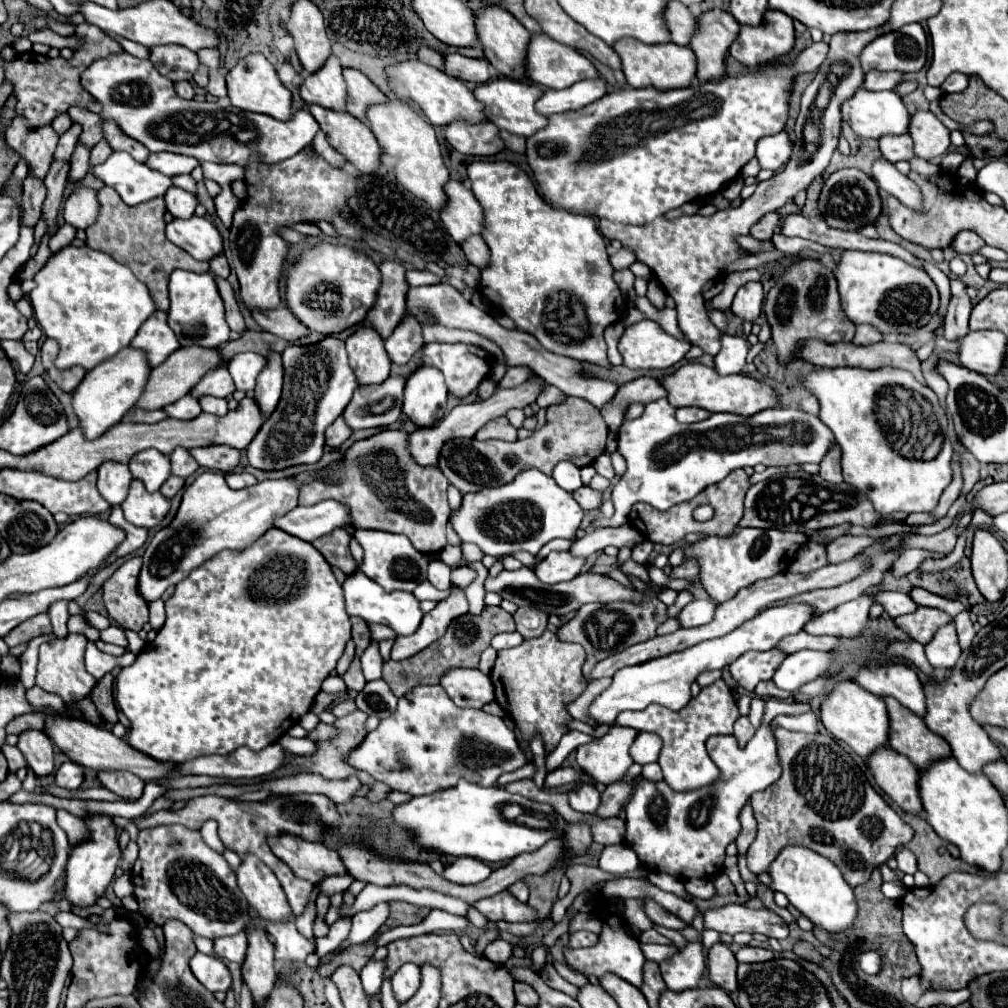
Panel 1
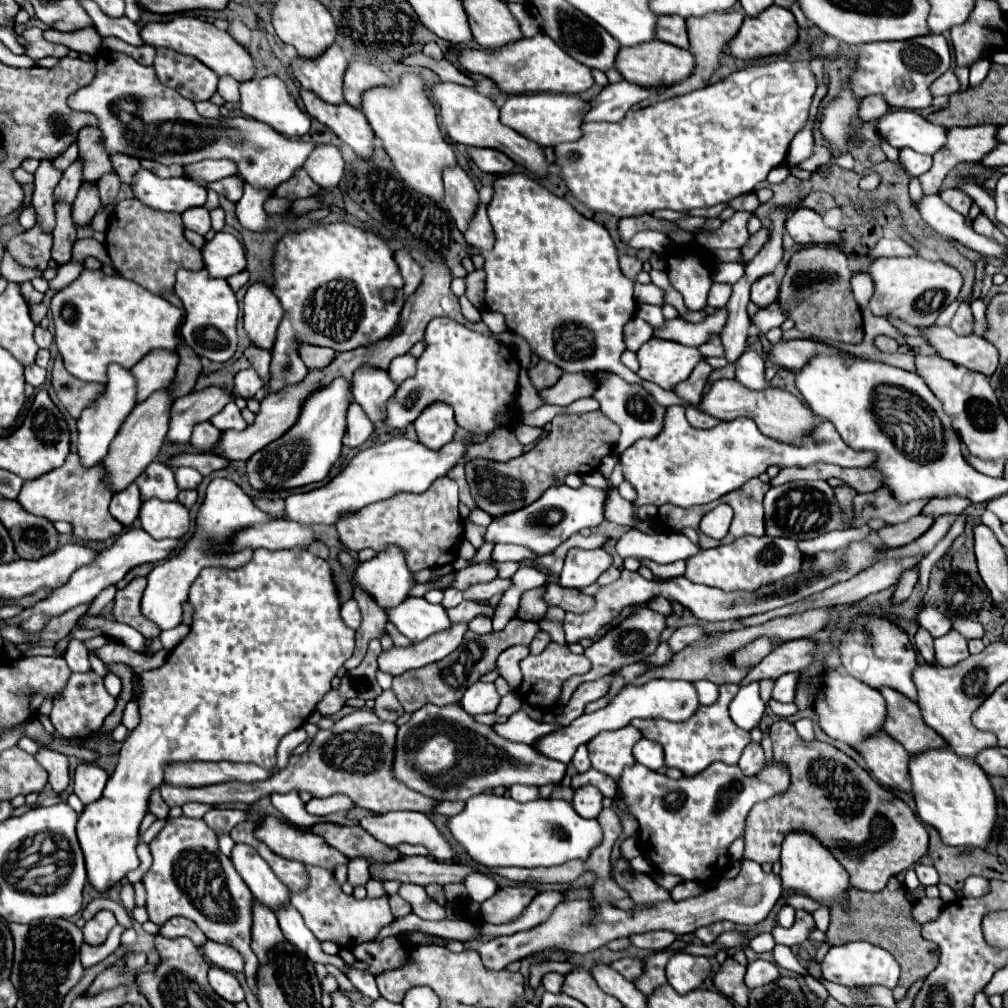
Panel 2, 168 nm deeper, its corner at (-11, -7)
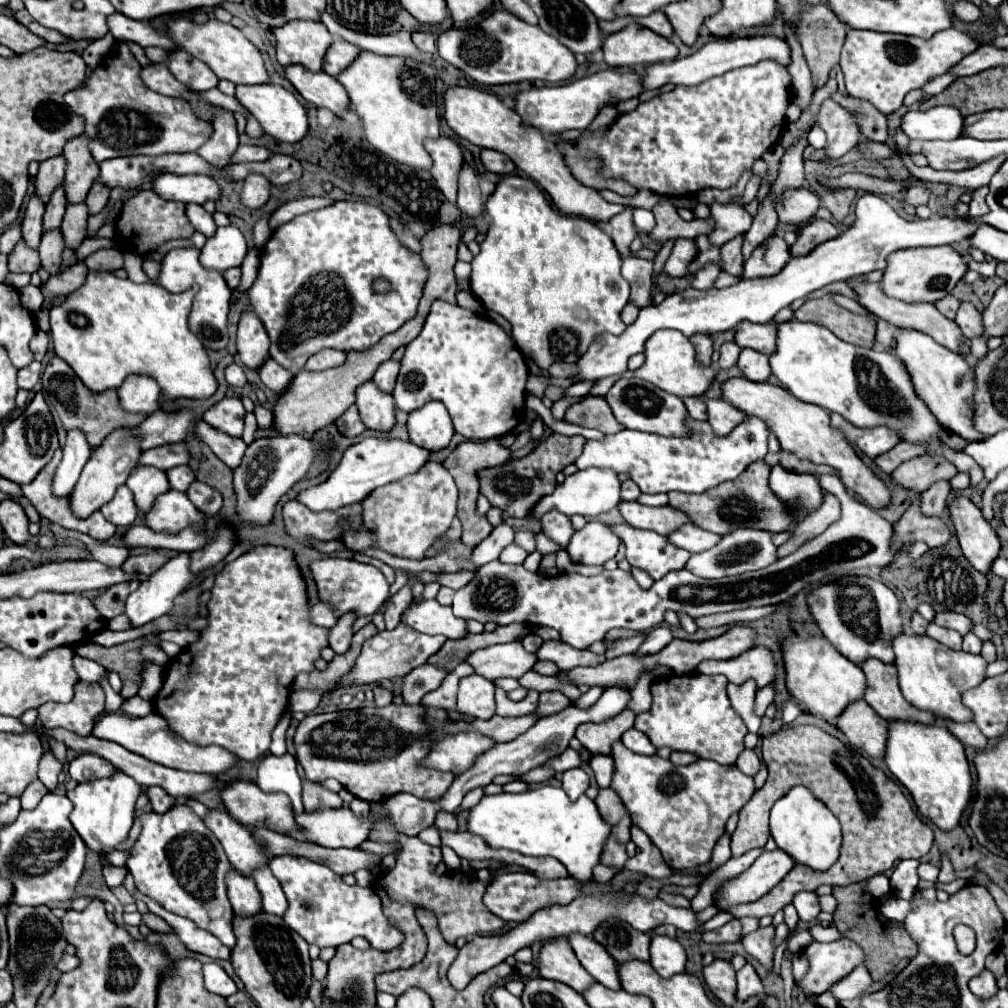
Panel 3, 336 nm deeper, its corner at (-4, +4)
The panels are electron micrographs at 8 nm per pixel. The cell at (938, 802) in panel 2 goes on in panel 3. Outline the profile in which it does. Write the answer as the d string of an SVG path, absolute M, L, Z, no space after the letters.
M899 719L889 721L885 763L889 771L911 791L921 815L929 817L943 831L957 827L971 797L971 771L963 745L949 735L949 729L943 727L941 721L931 725Z

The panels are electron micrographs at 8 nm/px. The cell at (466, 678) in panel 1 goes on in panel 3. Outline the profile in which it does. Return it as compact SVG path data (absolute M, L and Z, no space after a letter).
M469 675L459 681L457 711L475 719L491 719L495 715L495 685L493 681Z

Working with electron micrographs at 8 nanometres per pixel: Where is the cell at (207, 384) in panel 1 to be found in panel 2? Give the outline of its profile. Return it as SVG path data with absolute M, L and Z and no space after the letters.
M208 386L204 390L190 392L190 394L178 398L172 406L170 430L168 430L166 440L176 442L176 444L188 442L194 424L210 420L234 398L236 398L234 392L228 392L218 386Z

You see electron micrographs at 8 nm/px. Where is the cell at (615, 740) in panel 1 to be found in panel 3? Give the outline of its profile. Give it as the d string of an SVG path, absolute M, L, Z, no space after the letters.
M631 709L621 711L619 715L601 721L601 723L581 723L577 727L575 737L581 741L583 747L587 747L593 755L609 755L611 745L621 739L621 735L633 727L635 713Z

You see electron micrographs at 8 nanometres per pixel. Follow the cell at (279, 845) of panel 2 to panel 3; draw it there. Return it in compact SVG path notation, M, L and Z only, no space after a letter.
M249 779L233 781L219 795L229 815L247 827L263 825L277 833L289 833L297 827L287 795L265 793Z

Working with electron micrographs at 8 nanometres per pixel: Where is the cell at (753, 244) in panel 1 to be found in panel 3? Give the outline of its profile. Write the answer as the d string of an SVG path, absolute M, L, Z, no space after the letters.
M659 197L659 203L651 209L655 215L655 229L651 231L651 237L655 241L667 241L667 239L697 239L699 235L709 235L715 227L713 219L693 219L683 221L675 205L669 197Z

